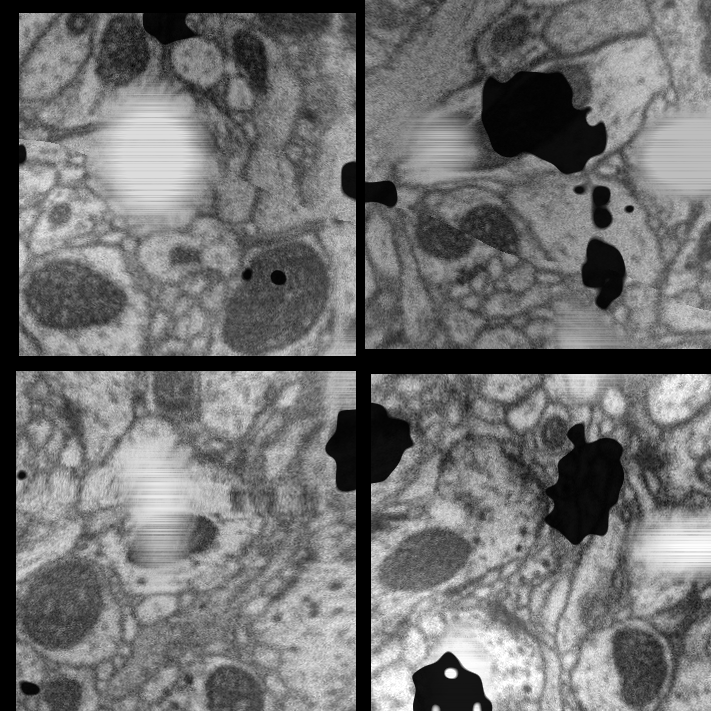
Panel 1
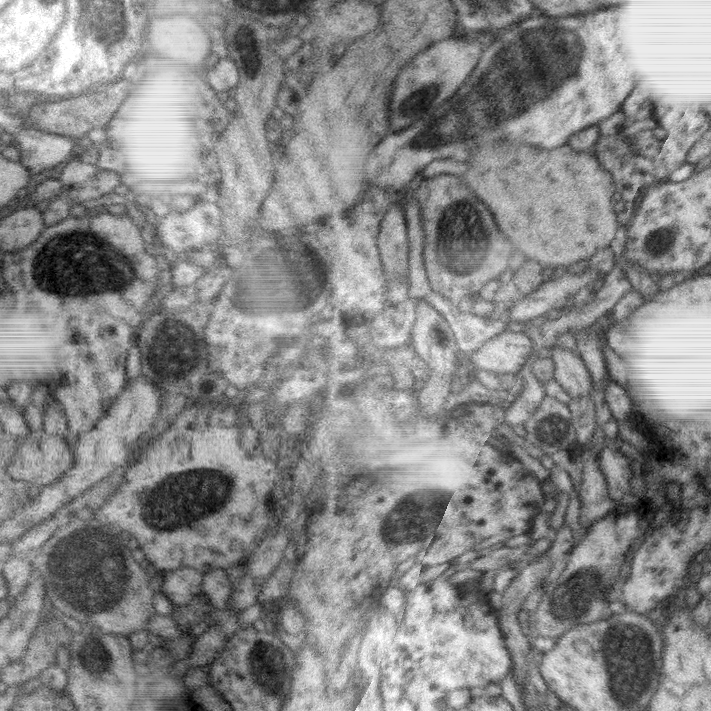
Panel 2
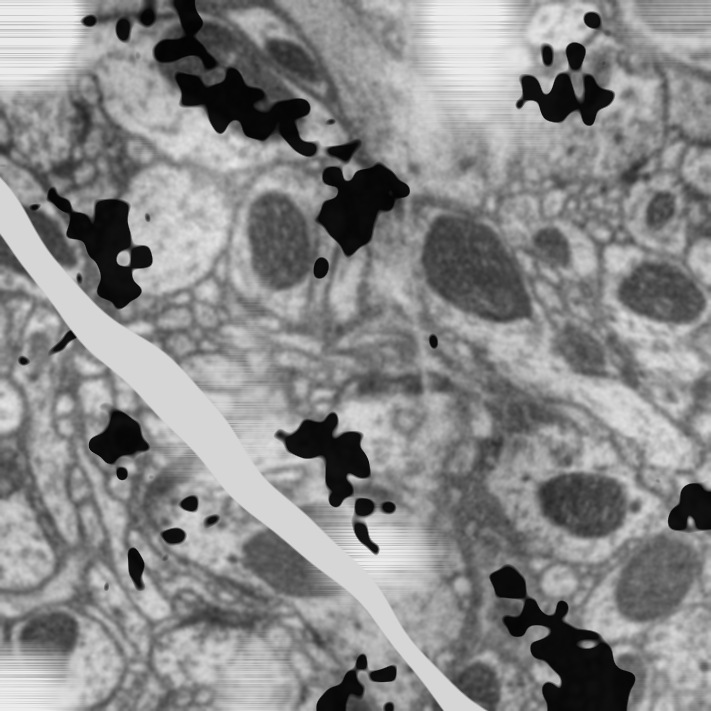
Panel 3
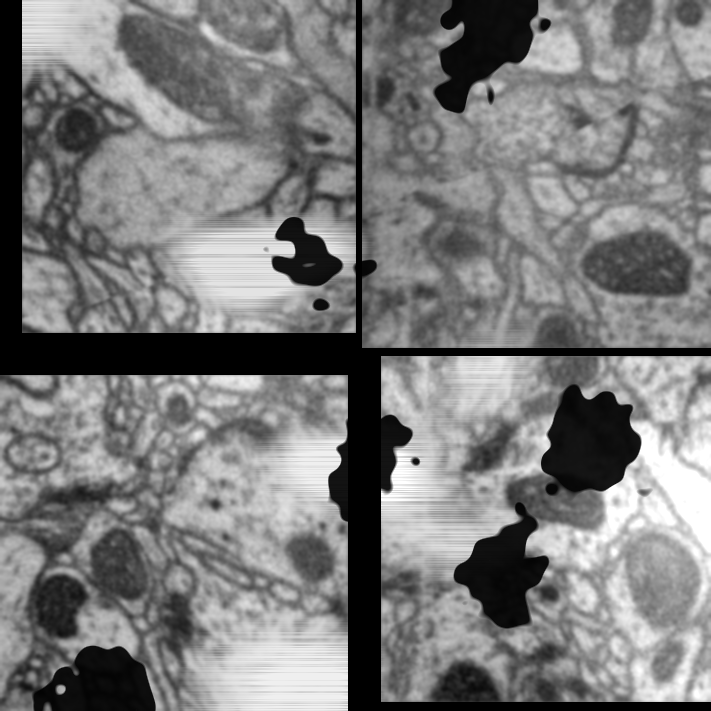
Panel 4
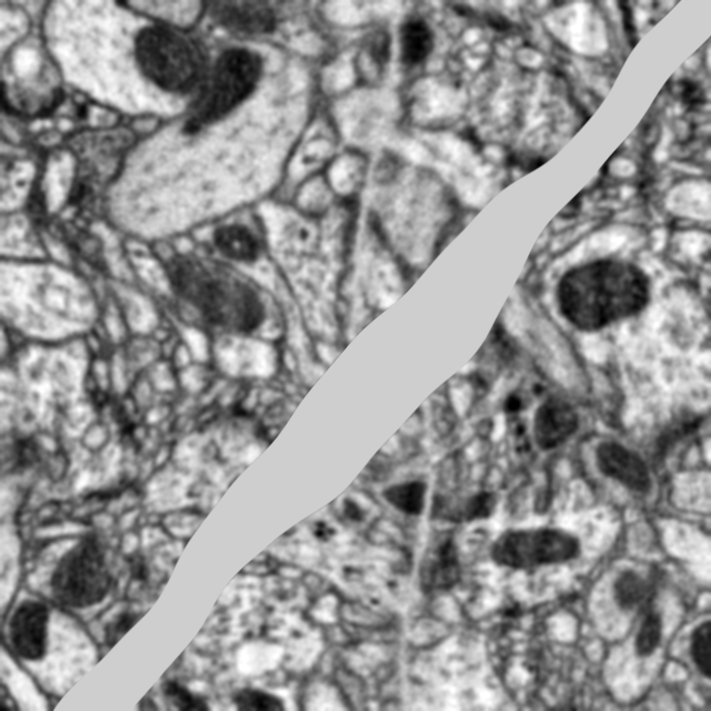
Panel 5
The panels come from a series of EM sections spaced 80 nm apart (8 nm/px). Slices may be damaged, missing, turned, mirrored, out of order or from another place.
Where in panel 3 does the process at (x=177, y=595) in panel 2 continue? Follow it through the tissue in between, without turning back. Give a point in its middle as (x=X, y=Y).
(x=558, y=580)

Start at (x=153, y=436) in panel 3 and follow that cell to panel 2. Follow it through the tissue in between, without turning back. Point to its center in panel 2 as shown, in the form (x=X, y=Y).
(x=534, y=393)

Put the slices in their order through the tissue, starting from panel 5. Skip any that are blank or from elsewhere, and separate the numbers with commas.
5, 4, 2, 1, 3

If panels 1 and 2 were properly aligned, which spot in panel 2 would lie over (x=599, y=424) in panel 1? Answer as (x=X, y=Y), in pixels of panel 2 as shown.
(x=606, y=422)

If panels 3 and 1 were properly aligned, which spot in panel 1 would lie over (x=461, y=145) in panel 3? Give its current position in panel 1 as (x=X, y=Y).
(x=311, y=182)

